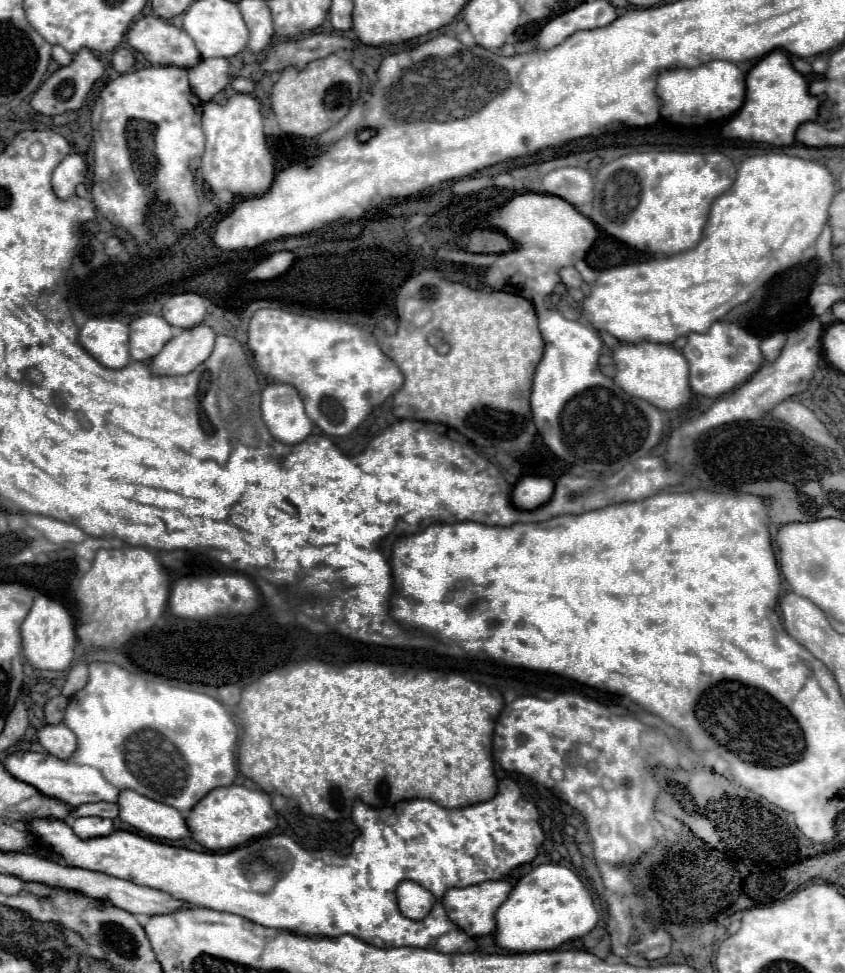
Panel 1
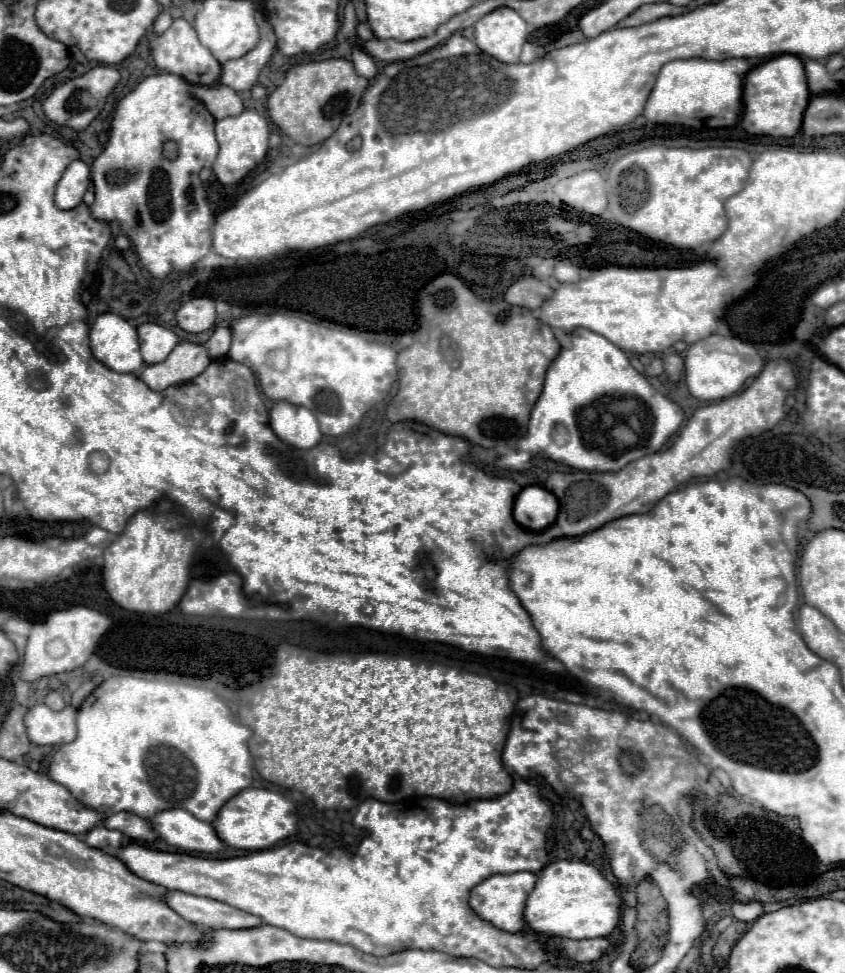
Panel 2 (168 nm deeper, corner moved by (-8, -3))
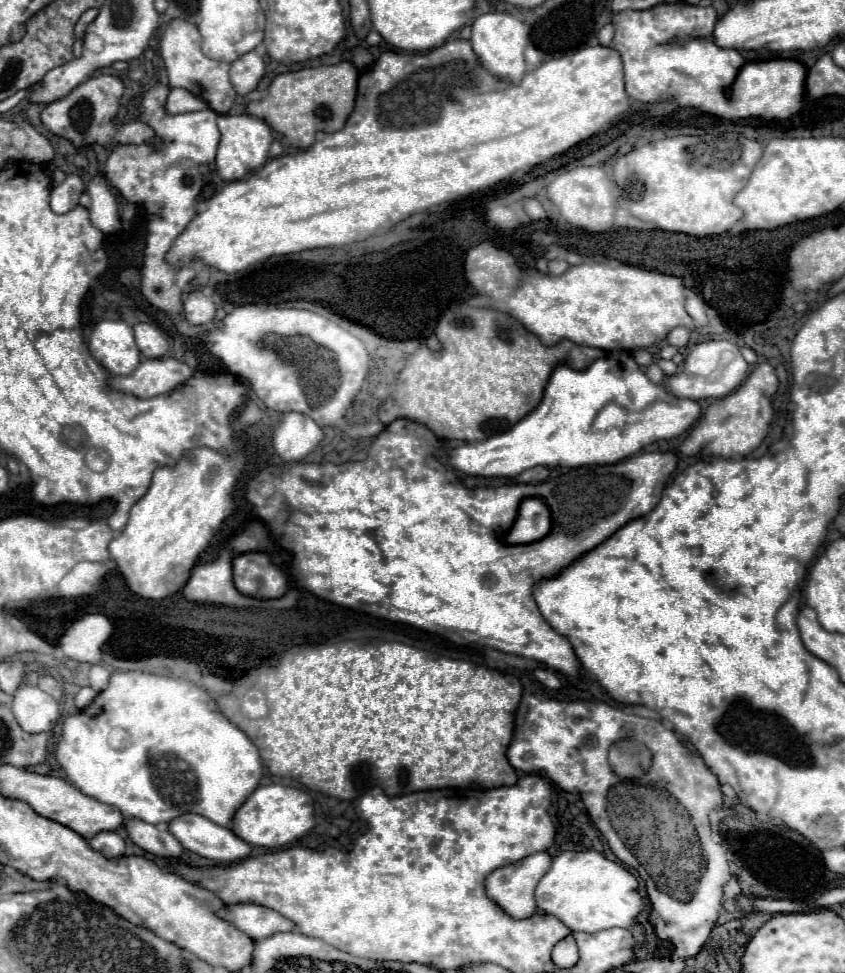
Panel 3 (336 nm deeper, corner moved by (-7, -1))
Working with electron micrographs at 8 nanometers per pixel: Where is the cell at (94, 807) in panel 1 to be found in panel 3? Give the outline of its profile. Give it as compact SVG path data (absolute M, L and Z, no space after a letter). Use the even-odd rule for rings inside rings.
M127 820L125 830L137 846L141 846L145 852L153 856L159 856L159 858L165 856L165 860L169 860L169 858L179 858L185 852L183 846L177 842L177 838L171 836L171 832L159 830L153 824L147 824L141 820Z

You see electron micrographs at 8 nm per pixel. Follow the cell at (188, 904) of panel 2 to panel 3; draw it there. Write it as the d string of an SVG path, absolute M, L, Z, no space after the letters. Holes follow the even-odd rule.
M235 904L235 906L225 906L219 912L221 918L233 922L239 930L249 934L255 940L269 938L277 932L289 932L295 930L295 924L279 914L277 910L271 910L267 906L259 904Z

